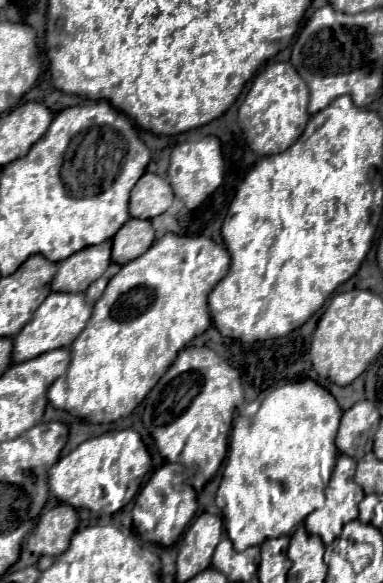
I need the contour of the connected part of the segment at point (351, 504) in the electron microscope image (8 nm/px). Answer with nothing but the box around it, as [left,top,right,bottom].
[304,455,364,545]

